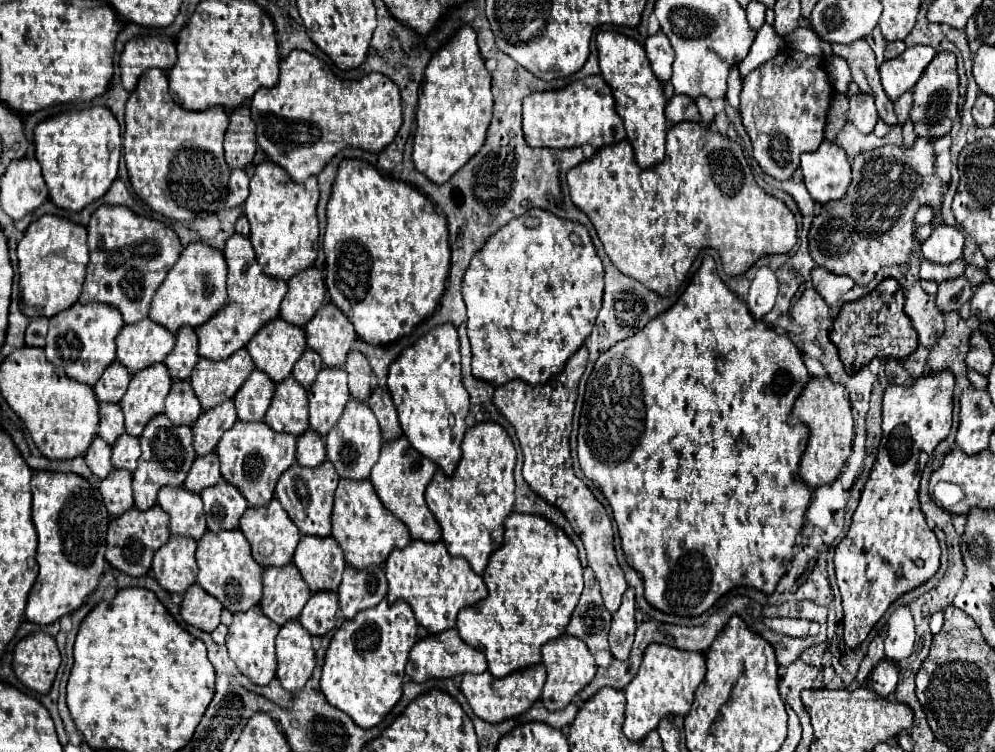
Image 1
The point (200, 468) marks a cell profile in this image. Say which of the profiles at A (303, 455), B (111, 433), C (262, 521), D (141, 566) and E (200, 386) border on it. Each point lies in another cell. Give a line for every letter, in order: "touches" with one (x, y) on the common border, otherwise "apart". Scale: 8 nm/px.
A: apart
B: apart
C: apart
D: apart
E: apart

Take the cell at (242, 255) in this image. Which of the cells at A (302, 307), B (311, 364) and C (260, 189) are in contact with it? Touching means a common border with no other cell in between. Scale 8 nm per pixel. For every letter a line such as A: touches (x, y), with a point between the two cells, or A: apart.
A: touches (283, 298)
B: apart
C: touches (260, 265)

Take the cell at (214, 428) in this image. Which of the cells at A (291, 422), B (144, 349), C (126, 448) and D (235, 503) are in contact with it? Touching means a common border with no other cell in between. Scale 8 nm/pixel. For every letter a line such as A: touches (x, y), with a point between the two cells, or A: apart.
A: apart
B: apart
C: apart
D: apart

